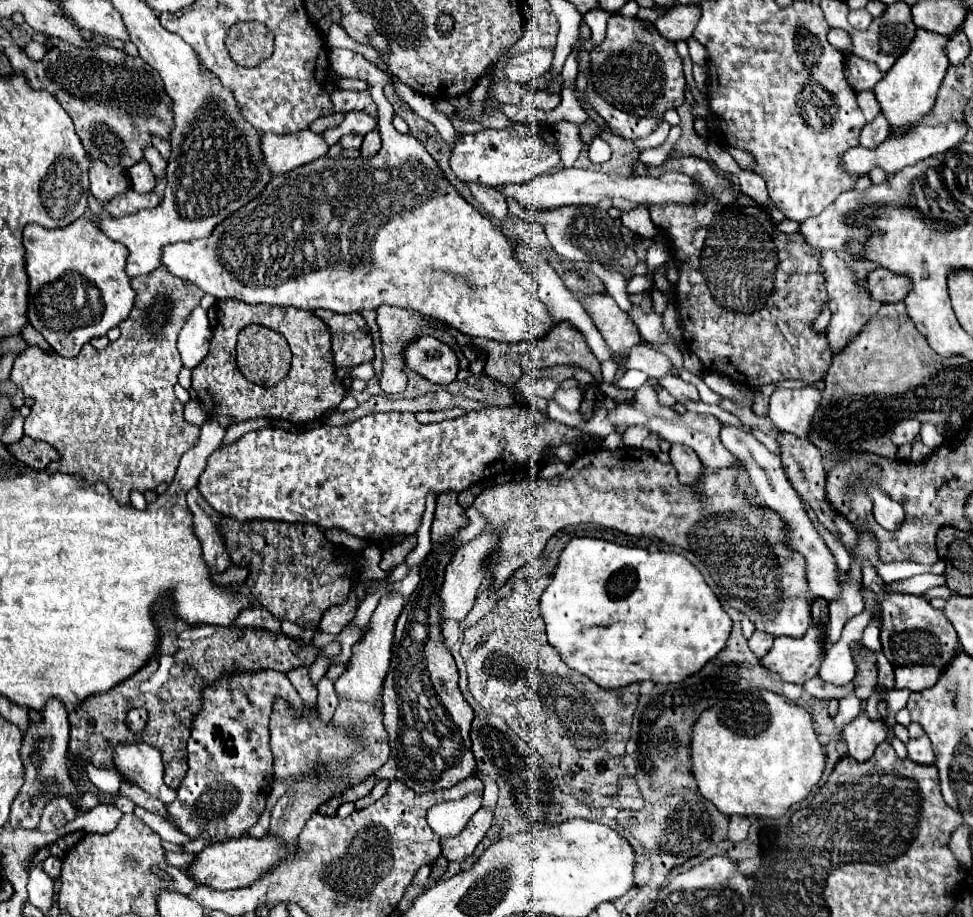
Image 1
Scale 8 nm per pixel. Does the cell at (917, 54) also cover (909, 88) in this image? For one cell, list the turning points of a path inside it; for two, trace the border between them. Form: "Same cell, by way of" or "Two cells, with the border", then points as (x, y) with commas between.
Same cell, by way of (905, 71)

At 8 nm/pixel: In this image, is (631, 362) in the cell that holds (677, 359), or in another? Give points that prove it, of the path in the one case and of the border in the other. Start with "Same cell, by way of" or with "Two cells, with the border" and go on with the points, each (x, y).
Two cells, with the border (641, 344), (654, 348), (663, 353), (663, 355), (667, 355), (671, 363), (673, 363), (675, 370)

